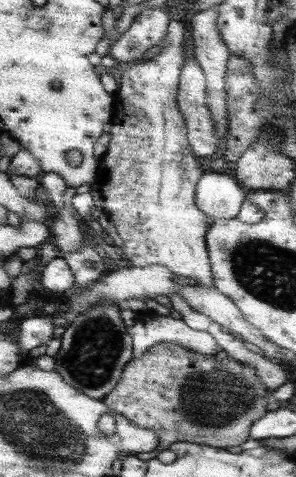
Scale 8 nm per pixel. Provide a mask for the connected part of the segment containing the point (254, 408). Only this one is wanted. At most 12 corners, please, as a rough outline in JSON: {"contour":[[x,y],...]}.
{"contour":[[160,342],[102,401],[157,435],[247,440],[270,397],[254,368]]}

